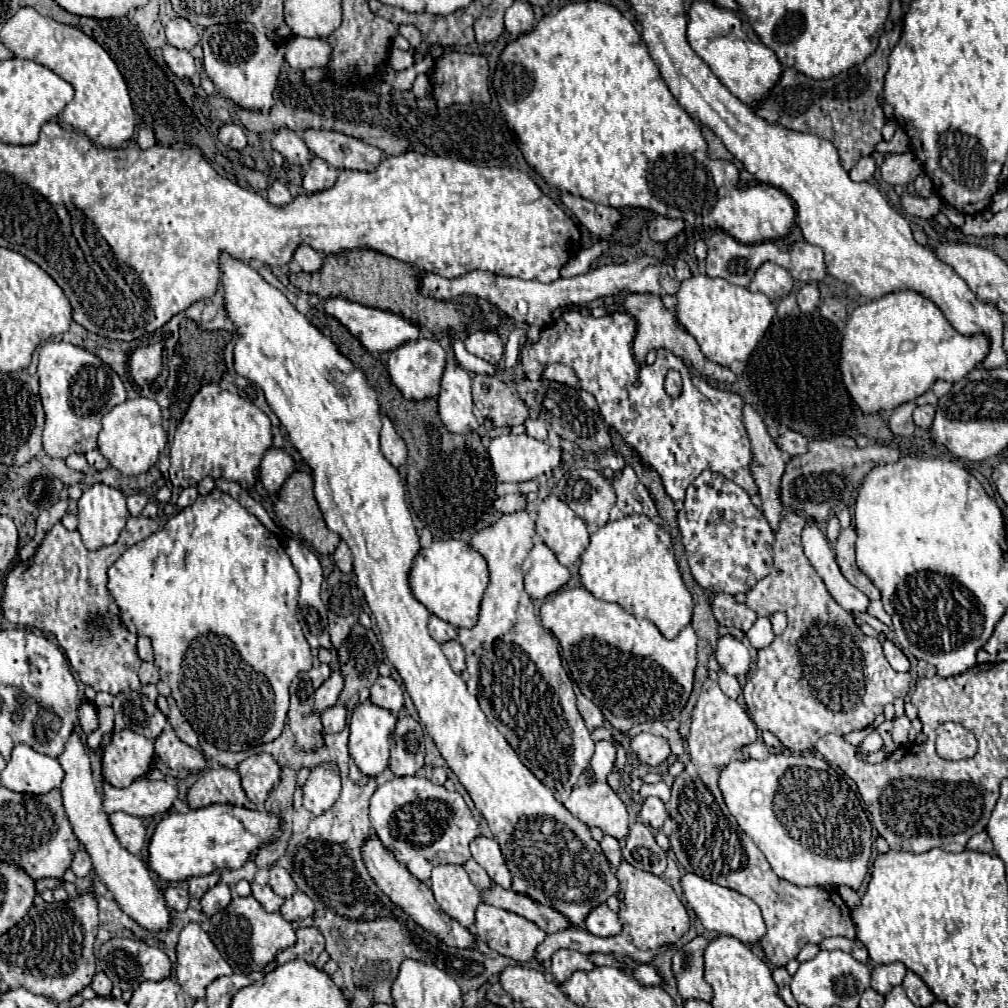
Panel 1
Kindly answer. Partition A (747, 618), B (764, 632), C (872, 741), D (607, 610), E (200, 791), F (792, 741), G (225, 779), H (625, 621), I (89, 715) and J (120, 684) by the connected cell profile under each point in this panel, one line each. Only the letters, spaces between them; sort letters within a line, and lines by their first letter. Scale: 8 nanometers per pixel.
A
B
C
D H
E G
F
I
J

